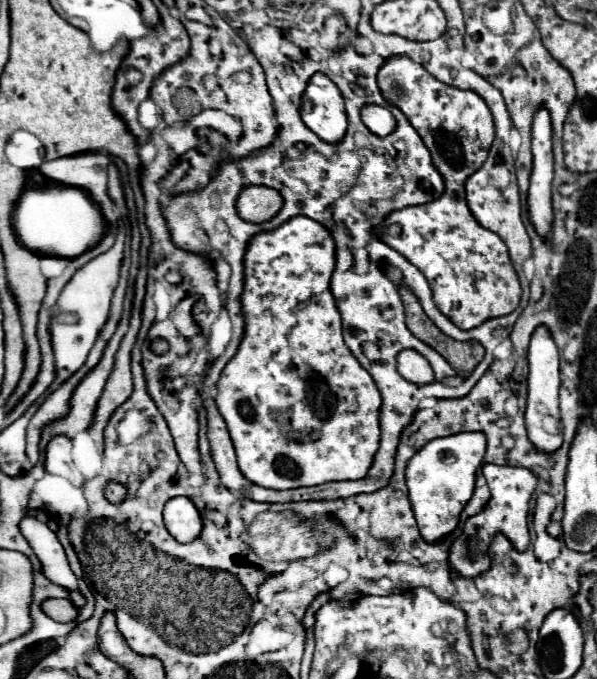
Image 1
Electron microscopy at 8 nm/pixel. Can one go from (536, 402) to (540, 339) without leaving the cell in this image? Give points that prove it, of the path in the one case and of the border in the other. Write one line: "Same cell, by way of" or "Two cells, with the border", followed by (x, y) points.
Same cell, by way of (537, 371)

